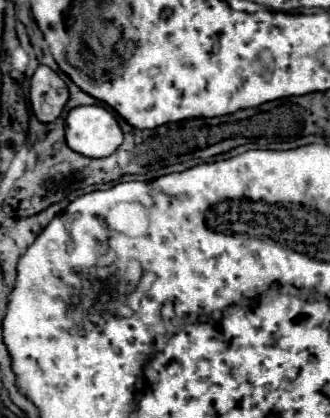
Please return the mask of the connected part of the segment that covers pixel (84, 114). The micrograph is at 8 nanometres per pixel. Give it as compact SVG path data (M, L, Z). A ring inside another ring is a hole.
M78 106L66 116L66 142L86 158L106 158L122 144L122 130L106 108Z

